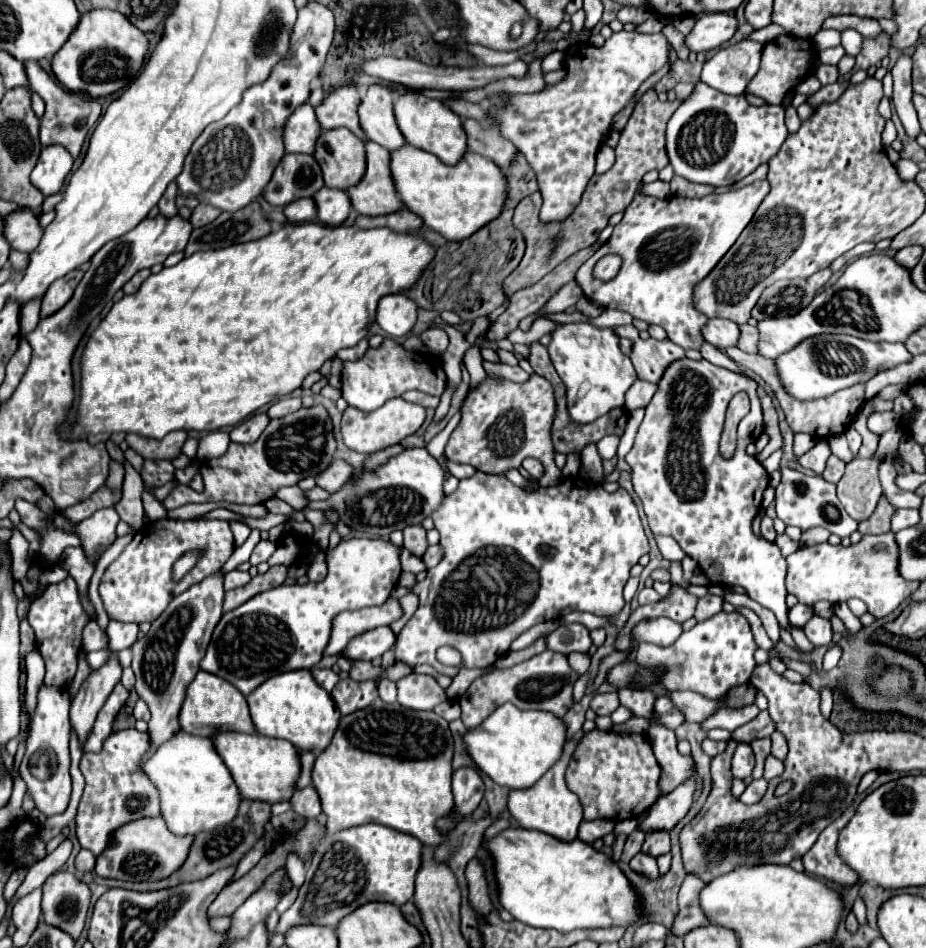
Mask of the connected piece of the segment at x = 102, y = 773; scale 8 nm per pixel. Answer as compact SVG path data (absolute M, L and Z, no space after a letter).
M136 728L114 732L98 754L86 752L80 760L80 770L86 778L86 788L76 814L76 836L82 848L100 856L108 846L112 834L134 820L160 816L160 794L152 780L140 768L144 754L150 750L148 732Z

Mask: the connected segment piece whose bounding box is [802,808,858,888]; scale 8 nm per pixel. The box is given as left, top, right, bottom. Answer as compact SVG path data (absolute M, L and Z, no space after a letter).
M848 808L838 820L834 820L828 828L824 828L820 838L812 846L812 850L808 850L808 854L804 854L802 858L802 864L808 874L816 874L816 876L840 882L844 888L858 882L858 876L840 860L836 852L838 832L848 824L852 814L854 814L854 808Z

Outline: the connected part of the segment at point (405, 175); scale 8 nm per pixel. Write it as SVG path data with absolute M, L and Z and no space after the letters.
M406 144L392 152L390 170L406 208L416 212L426 228L456 242L470 238L474 230L480 230L480 226L486 226L492 218L500 216L500 208L504 208L508 198L506 174L500 172L492 160L472 152L468 152L456 166L448 166L434 154Z

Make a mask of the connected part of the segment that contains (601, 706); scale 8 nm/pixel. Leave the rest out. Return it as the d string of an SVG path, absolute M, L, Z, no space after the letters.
M612 692L612 694L596 694L590 702L590 708L598 714L598 716L610 716L616 708L620 706L618 702L618 694Z

